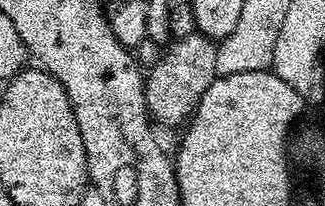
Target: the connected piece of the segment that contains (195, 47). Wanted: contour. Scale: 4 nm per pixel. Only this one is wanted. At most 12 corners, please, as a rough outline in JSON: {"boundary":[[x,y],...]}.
{"boundary":[[176,38],[144,80],[148,112],[177,125],[218,77],[216,42]]}

